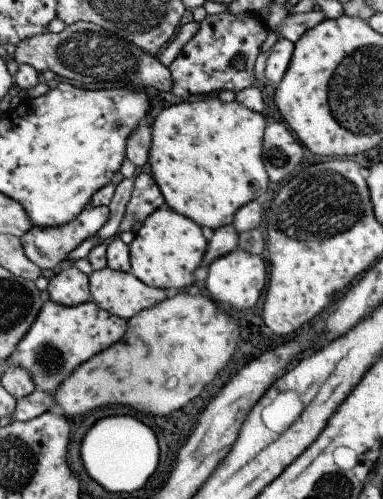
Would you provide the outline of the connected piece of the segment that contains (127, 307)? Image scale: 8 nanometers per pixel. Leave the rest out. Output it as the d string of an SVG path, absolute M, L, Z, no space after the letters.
M107 266L88 276L89 300L111 315L128 320L166 298L162 289L146 286L133 274Z

